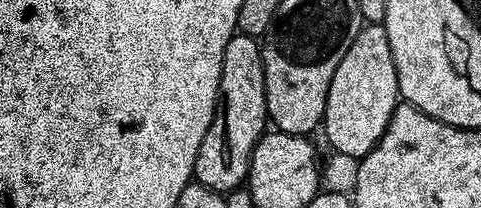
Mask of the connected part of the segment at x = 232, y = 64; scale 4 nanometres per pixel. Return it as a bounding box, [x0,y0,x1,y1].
[194,32,268,191]

